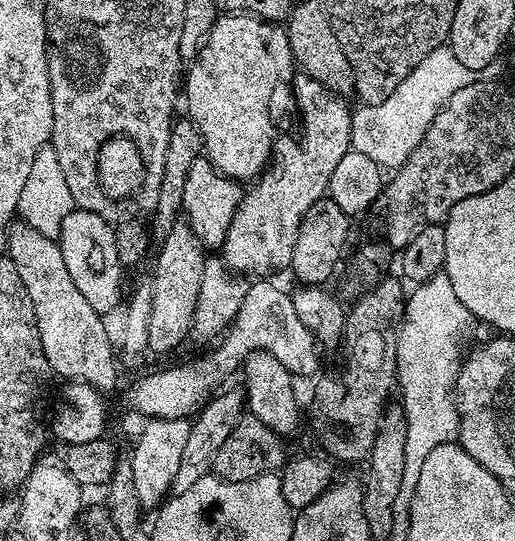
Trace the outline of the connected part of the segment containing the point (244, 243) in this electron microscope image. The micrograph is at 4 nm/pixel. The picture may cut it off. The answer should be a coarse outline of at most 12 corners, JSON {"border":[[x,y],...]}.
{"border":[[293,78],[302,146],[243,192],[222,261],[290,269],[302,217],[352,149],[351,106]]}

